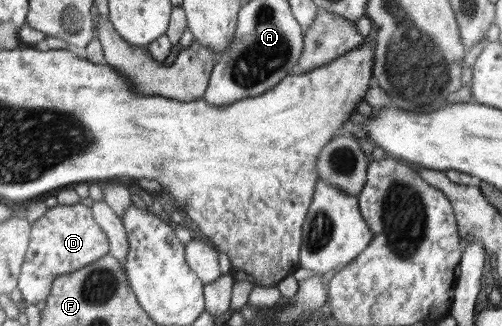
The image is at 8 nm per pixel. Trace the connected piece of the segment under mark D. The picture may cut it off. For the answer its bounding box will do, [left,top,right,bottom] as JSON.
[17,202,109,304]

